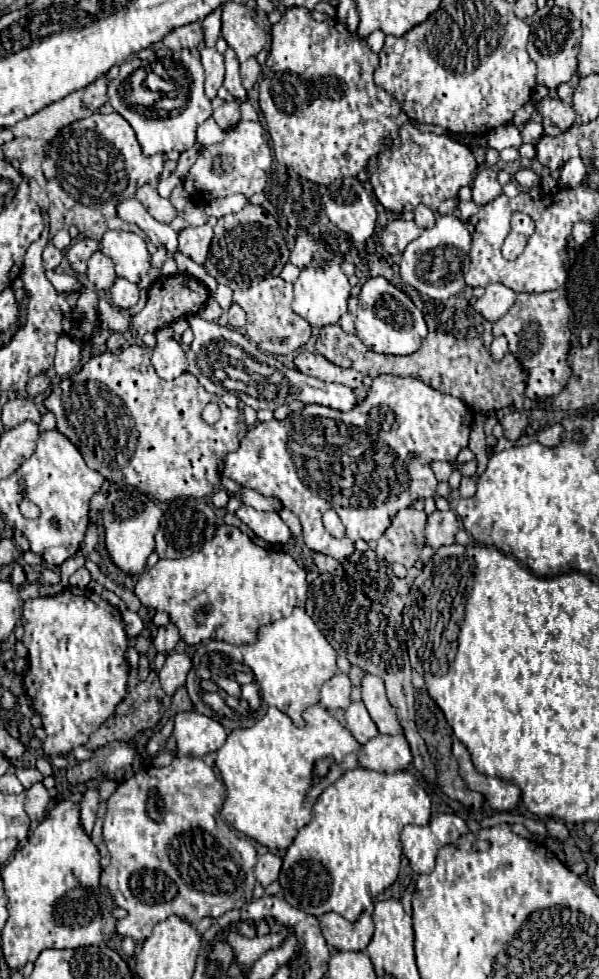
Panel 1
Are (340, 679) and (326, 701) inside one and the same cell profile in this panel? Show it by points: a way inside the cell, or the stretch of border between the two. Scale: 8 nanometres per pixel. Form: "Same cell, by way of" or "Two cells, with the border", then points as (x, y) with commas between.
Same cell, by way of (336, 690)

